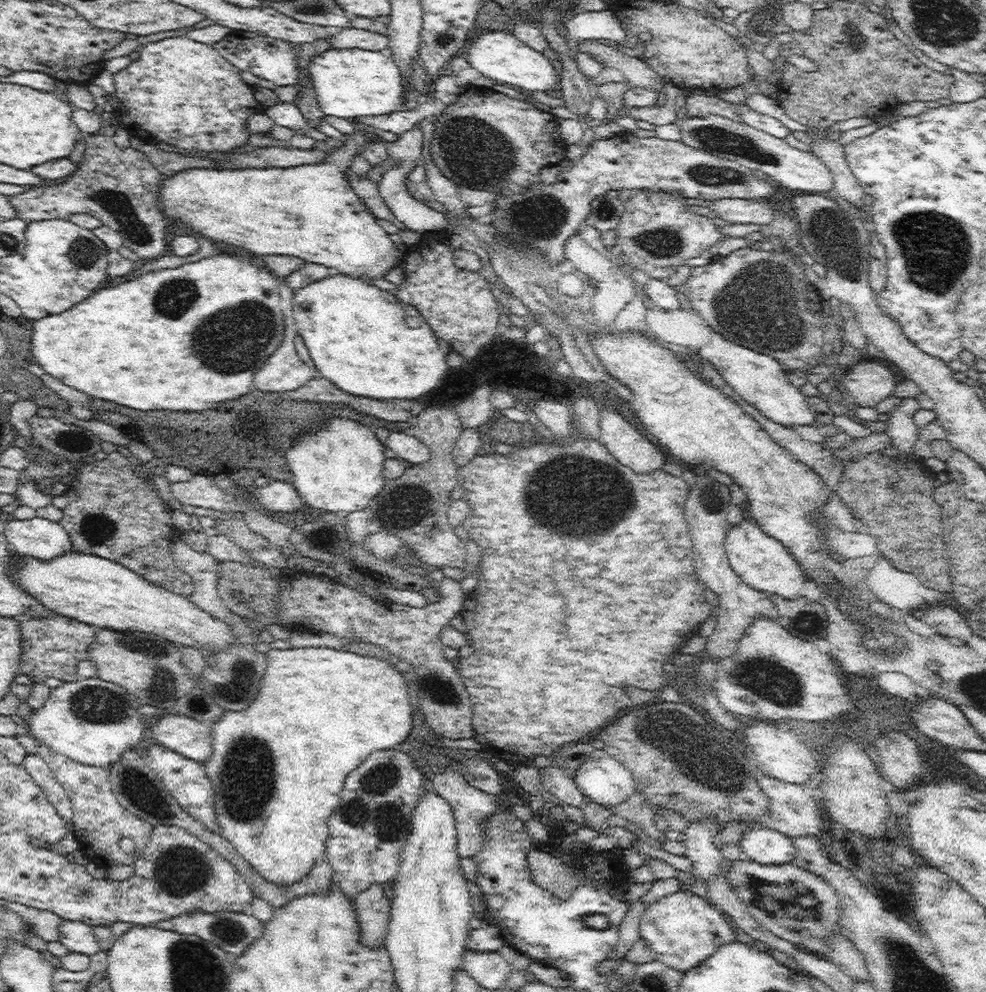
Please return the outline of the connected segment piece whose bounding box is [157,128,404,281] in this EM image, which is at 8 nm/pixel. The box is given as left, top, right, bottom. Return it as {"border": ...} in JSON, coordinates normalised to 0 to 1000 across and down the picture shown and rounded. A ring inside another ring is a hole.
{"border":[[[371,129],[369,131],[360,131],[356,136],[348,136],[347,140],[350,140],[350,145],[342,150],[337,150],[332,155],[332,158],[318,165],[307,165],[304,167],[295,167],[292,169],[248,169],[248,170],[216,170],[216,169],[194,169],[189,170],[187,173],[181,173],[172,179],[165,178],[163,186],[161,188],[161,195],[159,198],[160,208],[167,217],[167,220],[171,224],[181,222],[185,226],[189,226],[191,230],[199,232],[201,236],[214,240],[218,244],[229,244],[229,246],[235,246],[235,248],[243,248],[243,250],[249,250],[254,254],[260,257],[294,257],[304,259],[310,265],[320,265],[329,267],[336,271],[338,275],[345,274],[350,277],[355,277],[359,280],[370,280],[370,282],[377,282],[380,280],[387,281],[388,278],[396,272],[396,270],[406,267],[409,262],[410,254],[405,253],[399,242],[396,240],[387,229],[381,225],[381,218],[371,208],[371,205],[365,201],[365,198],[359,195],[359,191],[355,189],[355,182],[353,182],[353,171],[356,171],[357,159],[366,153],[366,148],[375,143],[375,139],[378,139],[379,135],[373,133]]]}

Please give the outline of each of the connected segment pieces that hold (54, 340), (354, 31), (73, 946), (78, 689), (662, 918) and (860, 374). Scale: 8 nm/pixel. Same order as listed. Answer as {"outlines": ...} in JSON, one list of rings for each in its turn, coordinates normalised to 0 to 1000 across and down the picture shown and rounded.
{"outlines":[[[[217,256],[199,264],[189,265],[180,270],[150,273],[135,282],[122,285],[117,289],[98,291],[95,298],[79,304],[75,310],[62,317],[40,321],[32,331],[31,356],[45,375],[63,383],[67,389],[83,393],[91,399],[99,399],[118,407],[126,407],[141,414],[150,413],[178,413],[204,414],[214,412],[220,405],[233,404],[241,401],[257,389],[258,377],[270,366],[273,359],[288,346],[289,320],[285,315],[283,285],[285,281],[272,273],[270,268],[262,269],[243,256]]],[[[350,28],[339,31],[335,37],[335,47],[339,49],[364,48],[367,50],[387,51],[394,46],[394,35],[366,28]]],[[[63,927],[59,936],[59,948],[70,957],[91,964],[101,958],[95,933],[83,929]]],[[[98,681],[78,683],[76,686],[64,688],[61,692],[52,695],[49,706],[40,715],[31,718],[26,730],[41,750],[53,754],[58,760],[67,761],[89,772],[111,774],[127,756],[141,755],[140,749],[144,746],[146,735],[149,733],[144,728],[144,722],[140,720],[142,711],[144,711],[143,707],[136,700],[132,700],[115,688],[101,685]]],[[[702,898],[683,899],[656,914],[648,932],[650,945],[663,960],[665,968],[692,981],[720,966],[730,954],[748,948],[738,923],[724,910]]],[[[884,359],[875,362],[858,373],[856,385],[862,399],[866,399],[866,408],[884,410],[905,399],[905,394],[910,388],[907,384],[909,376],[903,375],[900,367],[894,363],[886,363]]]]}

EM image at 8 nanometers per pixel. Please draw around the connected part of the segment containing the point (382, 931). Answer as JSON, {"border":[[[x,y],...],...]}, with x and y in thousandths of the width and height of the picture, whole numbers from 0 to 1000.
{"border":[[[386,891],[375,892],[371,897],[359,903],[357,907],[365,931],[365,951],[377,955],[377,957],[390,954],[398,908],[391,904],[389,897]]]}

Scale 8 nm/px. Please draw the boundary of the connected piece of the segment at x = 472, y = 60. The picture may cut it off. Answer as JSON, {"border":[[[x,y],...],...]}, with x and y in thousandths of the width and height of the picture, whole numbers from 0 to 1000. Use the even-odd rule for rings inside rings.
{"border":[[[514,31],[482,32],[473,46],[474,61],[492,78],[518,85],[521,89],[527,88],[555,95],[563,95],[564,84],[568,85],[566,74],[558,64],[560,60]]]}

